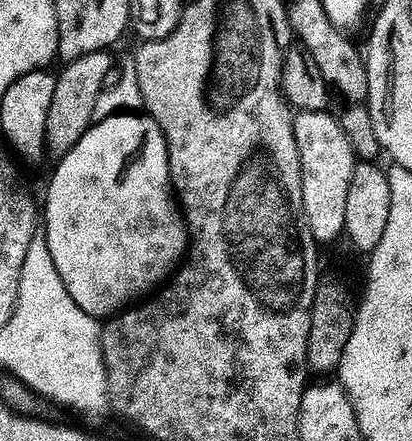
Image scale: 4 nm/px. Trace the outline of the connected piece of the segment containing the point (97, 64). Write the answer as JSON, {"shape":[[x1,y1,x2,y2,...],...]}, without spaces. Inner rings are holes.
{"shape":[[107,50,94,52,92,55,82,55,76,60,69,62,66,69,57,76,56,91,53,92,52,107,49,108,48,123,46,124,46,148,47,154,53,156,53,160,59,161,75,149,76,143,80,141,93,125,94,108,98,97,103,93,112,67,114,65,112,53]]}

